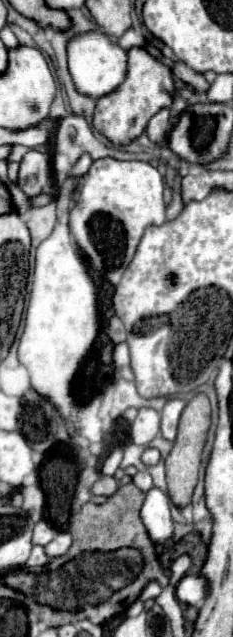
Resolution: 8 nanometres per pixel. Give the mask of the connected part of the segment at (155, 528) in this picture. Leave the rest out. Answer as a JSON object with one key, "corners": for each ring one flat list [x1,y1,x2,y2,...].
{"corners":[[153,487,147,491,141,507,141,519,153,543,165,545,167,541,171,541,173,529,175,529,175,523,171,517,171,501,161,489]]}

